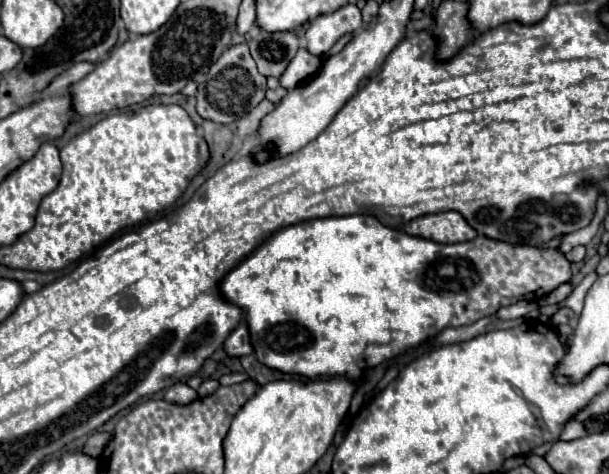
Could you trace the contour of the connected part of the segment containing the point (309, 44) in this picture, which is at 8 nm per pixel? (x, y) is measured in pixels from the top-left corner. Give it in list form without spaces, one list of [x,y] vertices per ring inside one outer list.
[[[352,3],[332,11],[318,15],[310,21],[310,27],[306,29],[306,49],[312,55],[324,55],[330,51],[330,47],[346,33],[354,33],[362,27],[362,15],[360,9]]]

